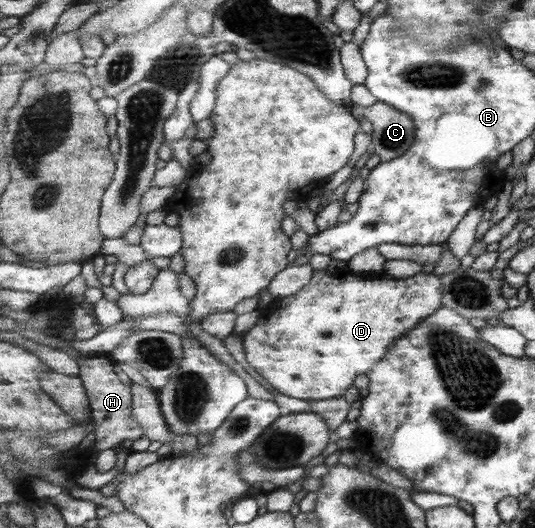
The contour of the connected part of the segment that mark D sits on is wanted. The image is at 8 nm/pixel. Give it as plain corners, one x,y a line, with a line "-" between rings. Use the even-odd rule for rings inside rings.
329,268
318,270
315,273
313,281
305,286
304,290
301,290
299,294
293,294
289,298
279,299
273,301
273,306
269,310
269,314
262,313
258,323
253,329
251,329
245,336
244,351
247,355
247,360
253,366
259,374
267,379
267,381
279,392
291,396
293,398
301,398
301,400
327,400
337,397
343,397
345,392
355,386
355,381
359,375
369,374
369,371
381,363
381,360
389,354
389,348
399,340
402,336
405,336
409,331
415,330
421,322
425,322
425,318
433,316
439,308
443,308
445,297
444,283
442,278
437,274
427,274
420,272
415,278
405,279
393,279
386,275
382,275
379,278
362,278
359,275
354,275
352,272
337,271
333,272

